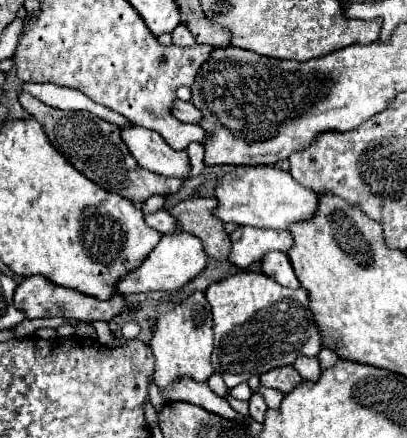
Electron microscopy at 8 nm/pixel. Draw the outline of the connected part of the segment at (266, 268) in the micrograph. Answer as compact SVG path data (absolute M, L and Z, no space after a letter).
M269 252L269 256L265 256L265 260L261 262L261 270L269 278L277 280L281 286L287 286L287 288L299 288L301 286L293 268L291 268L289 256L285 252Z

